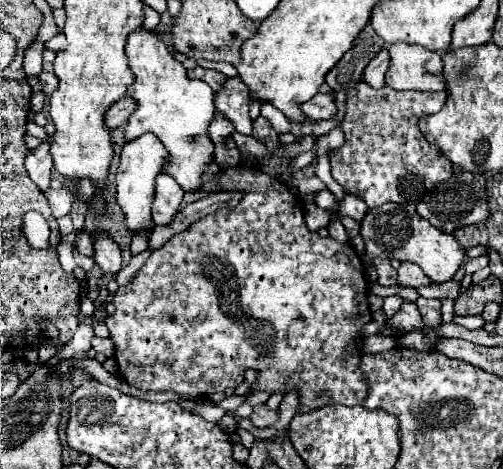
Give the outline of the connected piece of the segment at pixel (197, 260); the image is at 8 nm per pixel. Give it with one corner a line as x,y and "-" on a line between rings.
234,166
224,172
220,172
218,186
222,190
242,190
244,196
236,204
236,208
220,208
214,214
208,214
206,218
194,222
188,230
174,234
166,244
152,250
146,264
136,272
130,284
120,286
114,294
114,314
106,318
106,326
110,330
110,340
114,344
114,358
120,370
120,376
140,390
154,390
154,392
178,392
184,396
208,396
214,392
226,392
234,390
242,380
244,372
248,368
258,372
258,378
254,380
251,388
257,391
269,392
298,392
298,414
306,414
330,404
344,404
344,406
356,406
366,400
370,388
362,376
360,370
360,352
350,352
348,346
352,340
356,340
362,334
362,324
368,324
372,320
370,308
368,308
368,282
364,274
364,266
360,256
354,252
350,244
336,242
334,238
320,238
318,234
310,232
304,222
304,210
300,208
300,198
294,196
288,186
280,178
272,178
258,168
248,170
248,166

